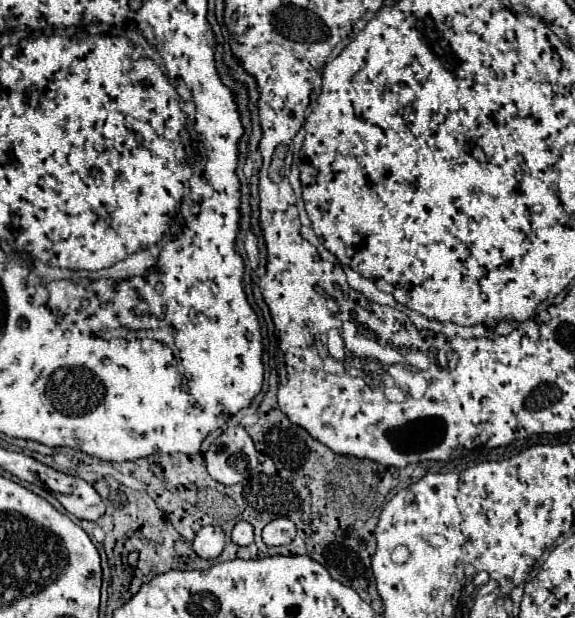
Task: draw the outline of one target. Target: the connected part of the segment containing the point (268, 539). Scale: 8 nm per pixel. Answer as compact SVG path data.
M277 518L263 528L263 542L267 546L283 546L295 538L295 524L287 518Z

